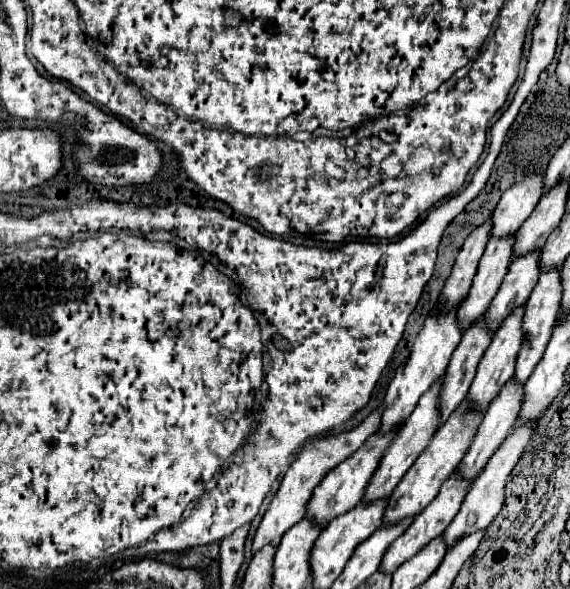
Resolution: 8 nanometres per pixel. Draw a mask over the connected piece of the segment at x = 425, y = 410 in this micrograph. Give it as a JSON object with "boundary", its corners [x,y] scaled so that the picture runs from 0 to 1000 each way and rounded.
{"boundary":[[[774,642],[767,649],[760,649],[760,662],[749,662],[746,672],[739,672],[739,683],[732,683],[732,696],[725,696],[725,703],[718,706],[718,716],[711,716],[711,723],[704,723],[704,730],[689,744],[686,757],[675,764],[675,774],[672,774],[658,808],[651,812],[651,818],[644,825],[644,835],[640,835],[640,846],[637,846],[640,852],[654,852],[654,849],[665,849],[665,846],[686,842],[686,832],[704,818],[707,805],[725,791],[732,774],[749,761],[753,747],[760,744],[760,737],[767,733],[767,727],[774,720],[770,662],[774,662]]]}

